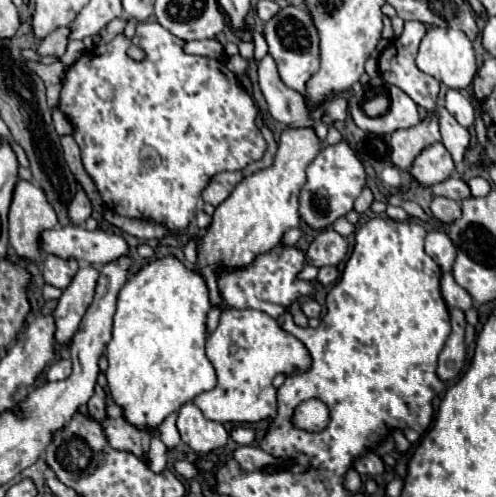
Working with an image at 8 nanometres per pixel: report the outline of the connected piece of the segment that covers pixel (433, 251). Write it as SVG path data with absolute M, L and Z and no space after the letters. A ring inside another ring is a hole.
M430 231L426 235L426 245L424 245L426 253L440 265L442 273L450 271L452 269L452 263L456 259L456 251L452 247L452 241L448 239L446 233L440 233L440 231Z

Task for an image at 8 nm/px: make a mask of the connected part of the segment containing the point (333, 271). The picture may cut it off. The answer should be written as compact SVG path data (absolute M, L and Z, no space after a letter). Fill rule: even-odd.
M322 267L316 275L316 281L322 283L322 285L332 285L338 277L338 269L336 267Z

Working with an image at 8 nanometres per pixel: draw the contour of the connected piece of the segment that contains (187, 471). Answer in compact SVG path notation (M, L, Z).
M176 461L176 463L174 463L174 471L176 471L178 475L186 477L186 479L192 479L194 475L198 475L198 469L196 469L192 463L188 463L188 461Z

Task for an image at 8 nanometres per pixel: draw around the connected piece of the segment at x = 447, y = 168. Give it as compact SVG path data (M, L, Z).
M440 141L422 149L422 153L414 159L414 163L410 167L412 177L420 185L426 185L426 187L448 179L452 171L454 171L454 161L452 161L448 149Z

